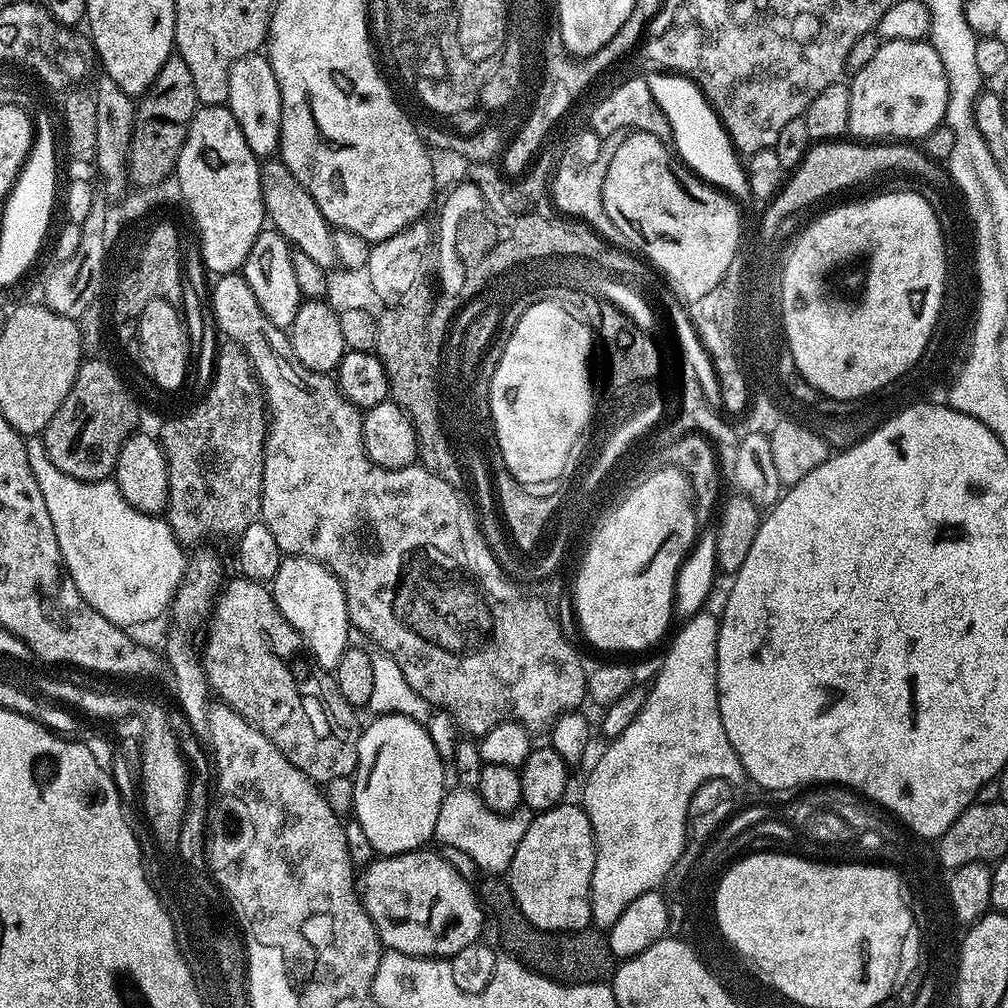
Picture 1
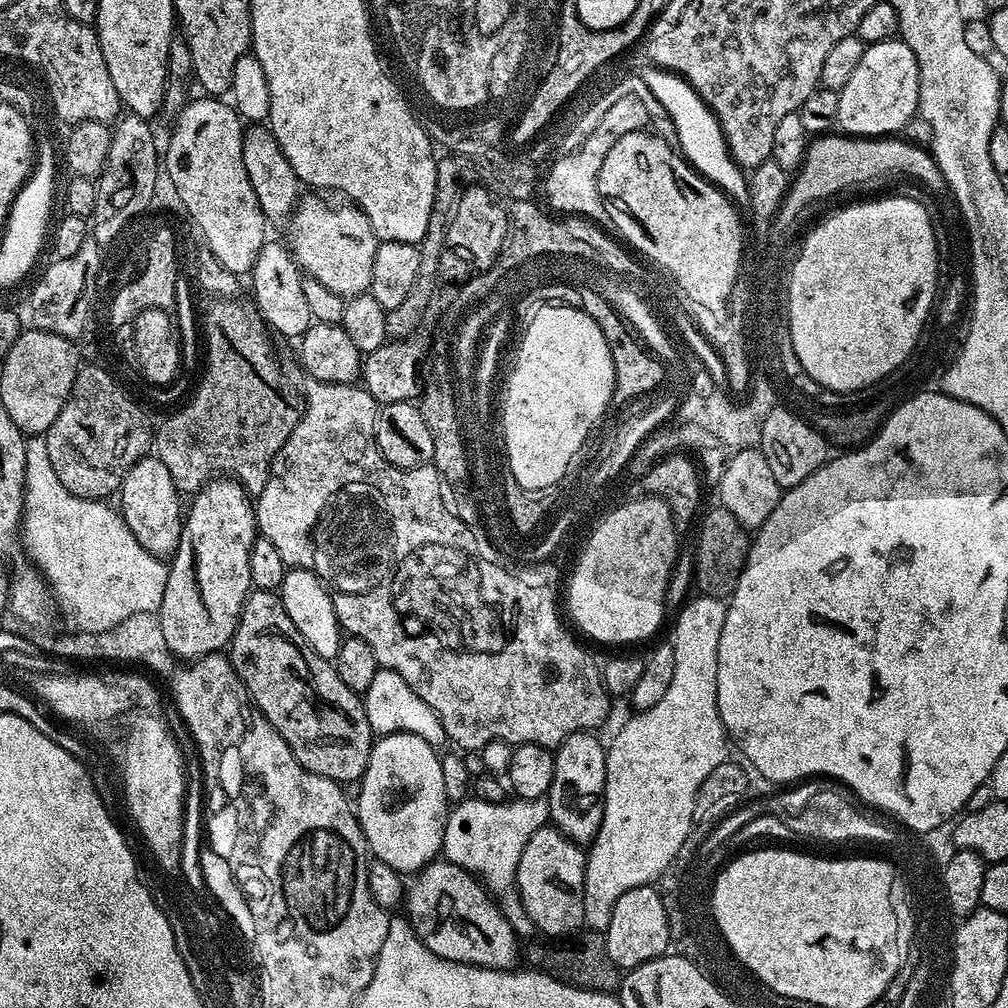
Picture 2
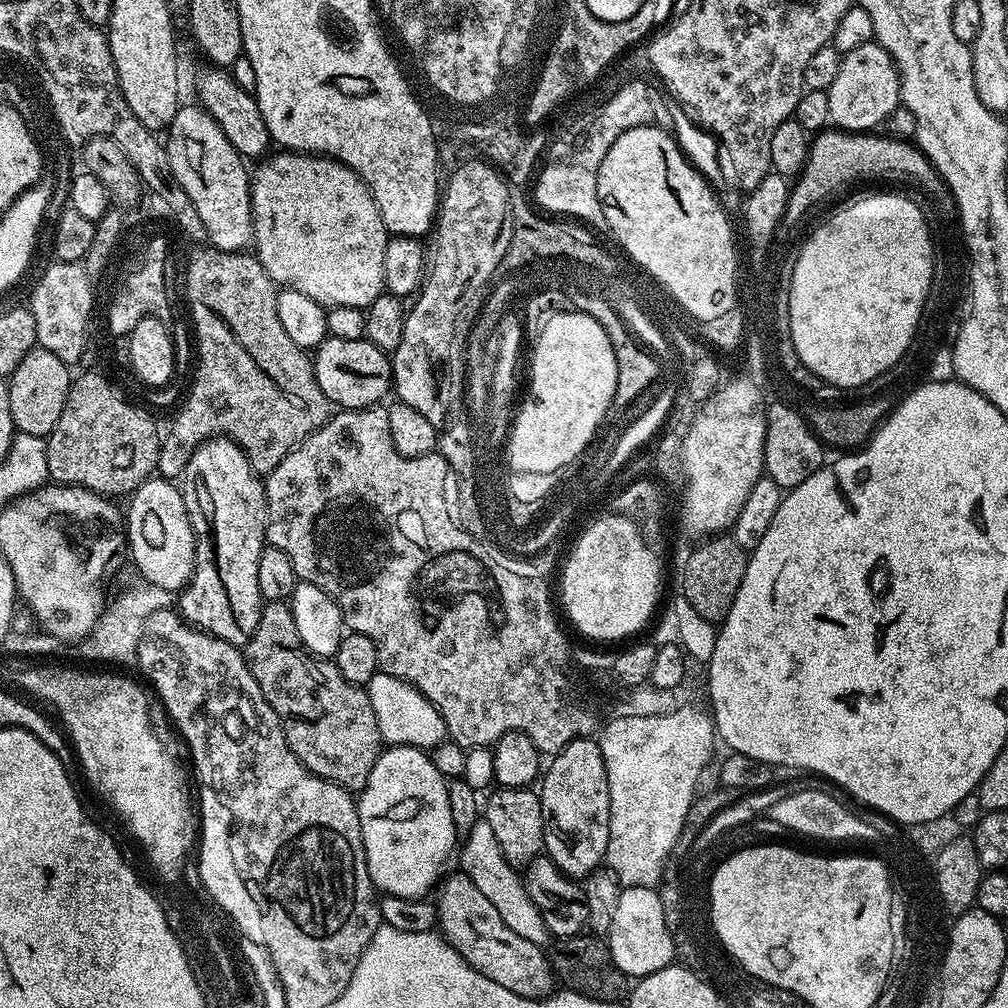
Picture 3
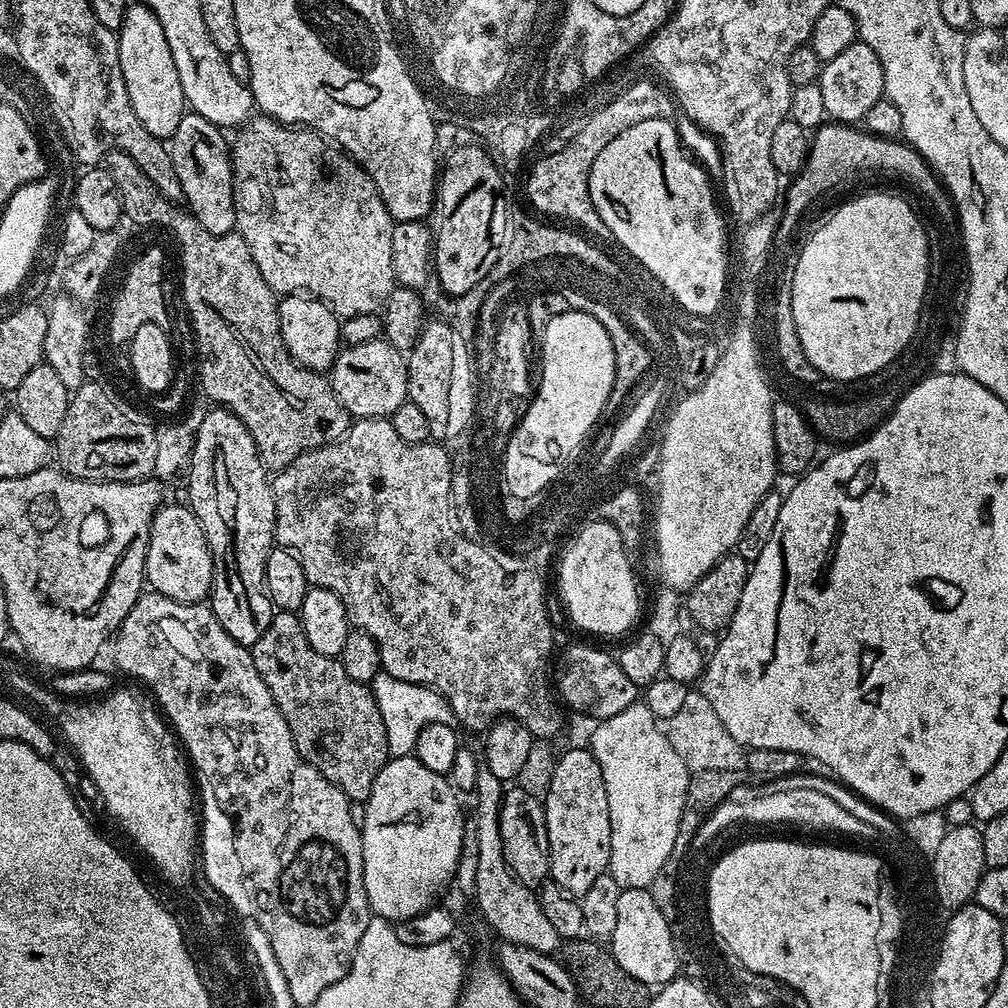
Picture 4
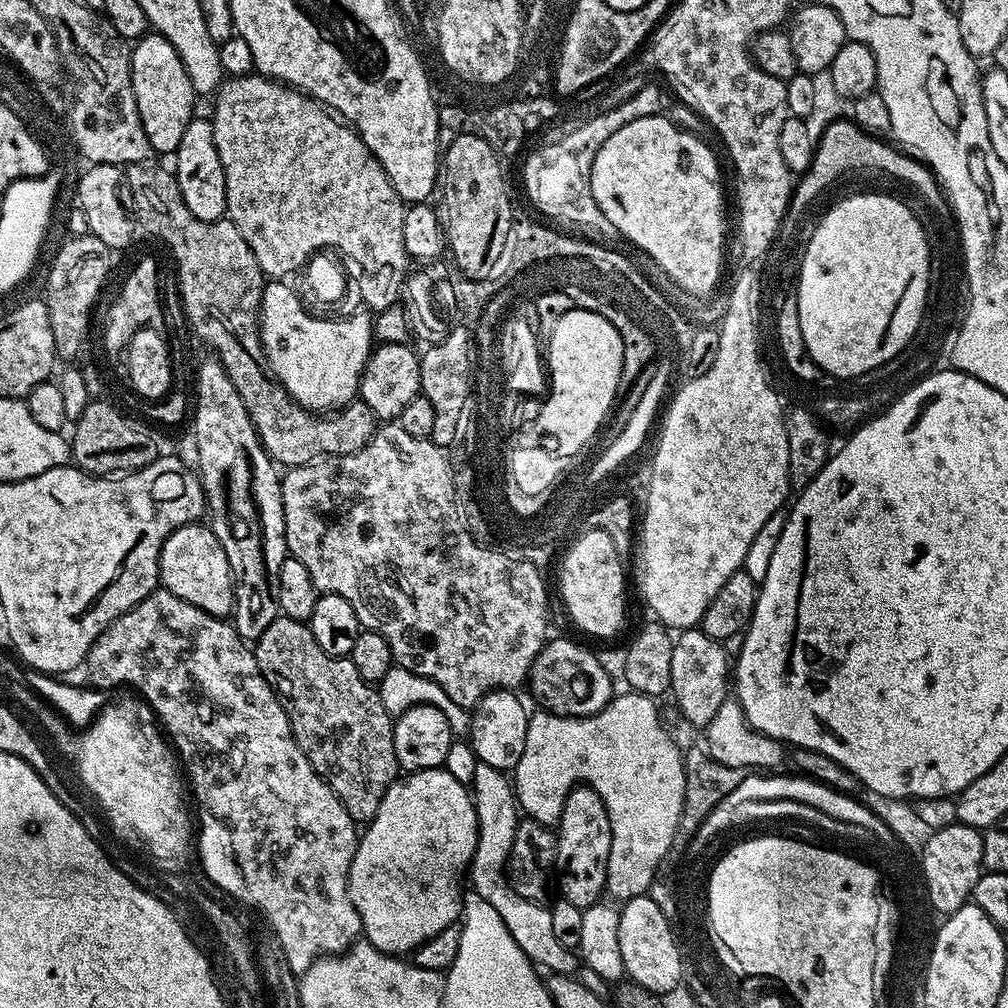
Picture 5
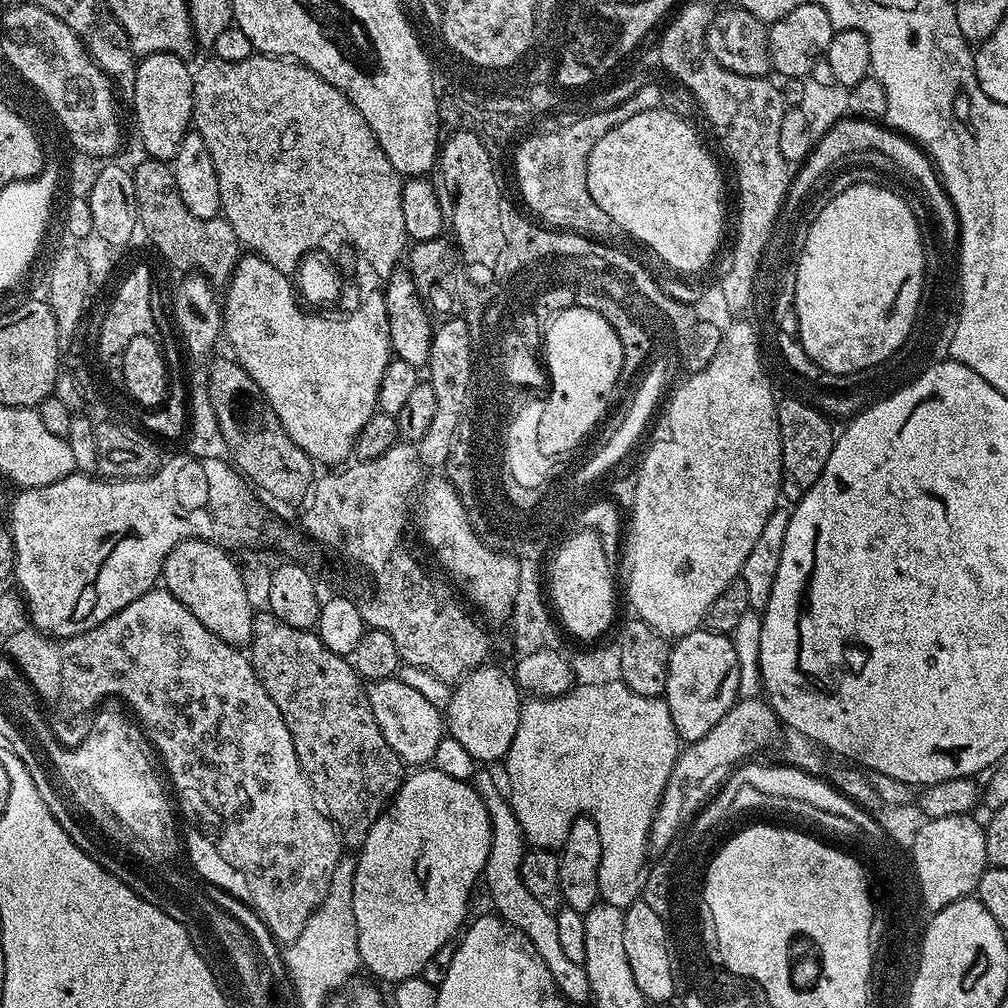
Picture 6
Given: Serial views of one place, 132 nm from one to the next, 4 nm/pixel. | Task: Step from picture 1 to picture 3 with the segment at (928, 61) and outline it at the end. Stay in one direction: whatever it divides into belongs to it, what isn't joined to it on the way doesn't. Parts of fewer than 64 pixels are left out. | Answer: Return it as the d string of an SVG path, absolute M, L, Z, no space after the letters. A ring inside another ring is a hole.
M871 42L858 46L857 49L842 55L842 67L838 70L838 78L834 78L834 86L827 91L830 98L830 121L837 129L849 132L868 132L887 121L893 110L902 104L900 99L900 73L896 71L896 62L881 44Z

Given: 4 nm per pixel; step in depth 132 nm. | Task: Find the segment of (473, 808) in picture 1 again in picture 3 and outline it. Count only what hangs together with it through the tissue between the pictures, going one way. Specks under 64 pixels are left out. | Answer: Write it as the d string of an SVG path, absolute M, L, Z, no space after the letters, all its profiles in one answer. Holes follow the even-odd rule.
M477 822L469 830L468 835L463 837L462 843L459 845L458 860L459 856L459 871L465 872L470 878L470 882L474 882L474 886L478 886L478 890L482 890L482 894L486 894L486 899L494 902L494 910L498 910L502 922L506 922L506 926L510 926L510 930L514 930L514 934L518 934L518 938L526 938L526 942L534 942L541 946L549 943L550 933L538 906L534 906L534 902L530 902L524 889L521 873L512 868L510 862L506 862L506 858L498 846L498 838L494 838L494 830L490 830L488 824Z

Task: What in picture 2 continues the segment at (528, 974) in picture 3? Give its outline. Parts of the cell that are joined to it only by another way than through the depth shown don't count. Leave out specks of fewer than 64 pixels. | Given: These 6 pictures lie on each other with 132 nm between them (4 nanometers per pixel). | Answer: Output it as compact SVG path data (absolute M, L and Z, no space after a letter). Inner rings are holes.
M437 858L426 867L415 873L416 880L406 888L406 919L416 931L420 941L434 954L459 964L472 964L476 968L499 968L512 970L516 964L516 943L518 937L515 930L506 922L500 912L500 906L495 899L490 898L490 893L483 884L479 883L472 873L449 860Z

